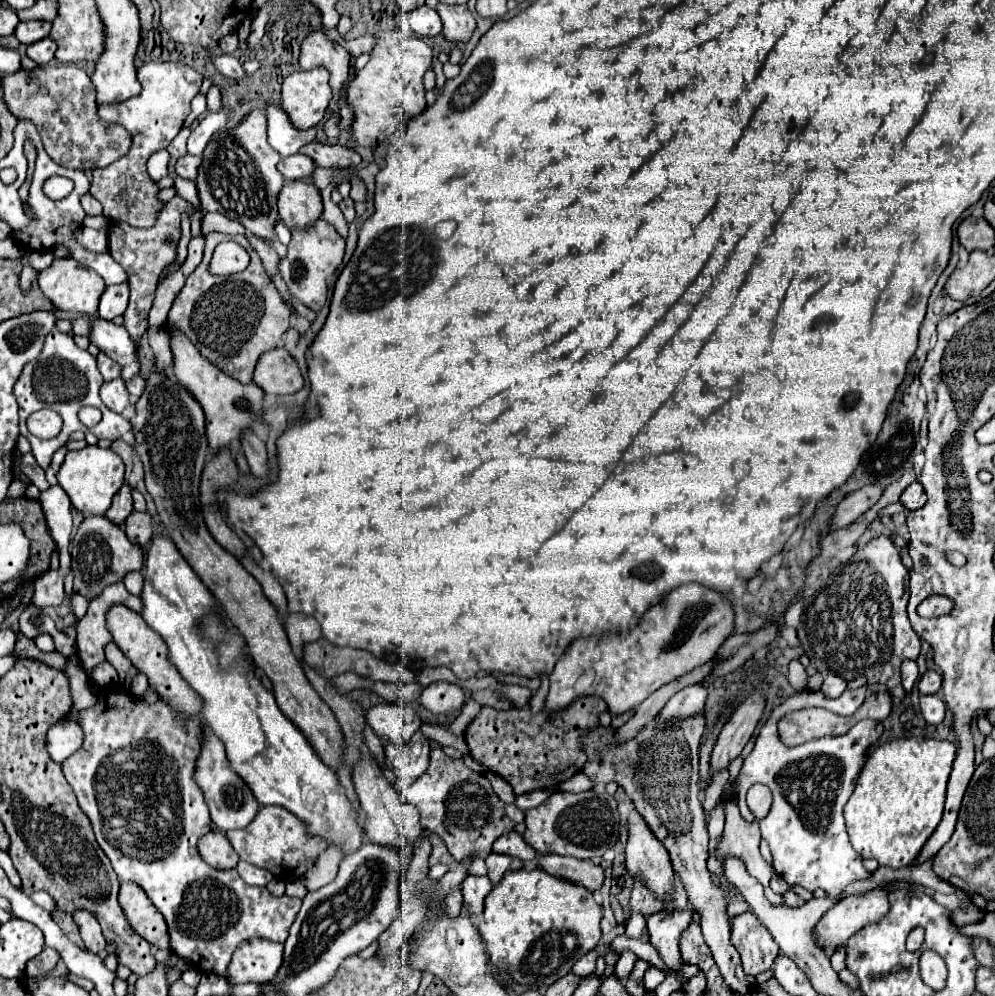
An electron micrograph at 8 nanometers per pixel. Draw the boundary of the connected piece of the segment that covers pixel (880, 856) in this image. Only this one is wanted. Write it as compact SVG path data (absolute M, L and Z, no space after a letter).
M900 738L872 750L850 796L844 818L852 848L862 858L874 858L882 866L900 868L912 864L928 836L942 820L946 782L956 754L954 742L932 738Z

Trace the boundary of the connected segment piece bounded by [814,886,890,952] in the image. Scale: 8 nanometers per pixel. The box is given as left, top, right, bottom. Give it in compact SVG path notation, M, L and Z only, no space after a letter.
M878 888L874 892L846 896L836 902L814 926L814 936L822 950L834 952L846 944L846 940L862 930L864 926L882 920L890 904L886 904L886 888Z

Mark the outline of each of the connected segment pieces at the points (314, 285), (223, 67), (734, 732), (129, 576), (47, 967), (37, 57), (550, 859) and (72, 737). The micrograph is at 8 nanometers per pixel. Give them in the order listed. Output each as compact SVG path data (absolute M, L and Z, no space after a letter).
M318 218L308 228L292 228L290 232L292 240L288 244L286 256L280 258L278 262L278 272L286 282L292 298L298 298L302 304L318 312L326 302L326 292L328 292L326 278L334 274L334 270L340 266L344 258L344 238L324 218Z
M220 54L220 56L214 56L212 62L214 62L216 70L218 70L222 76L230 78L230 80L242 80L242 78L248 76L246 70L242 68L242 62L240 62L236 56L232 56L232 54Z
M754 692L748 696L732 714L732 718L724 724L716 746L712 750L710 760L710 774L718 774L722 770L728 770L730 762L740 756L746 742L750 740L760 716L764 710L764 696L762 692Z
M128 572L123 580L126 589L136 596L142 592L144 578L140 572Z
M44 948L36 958L32 958L28 964L26 964L26 976L28 978L44 978L48 976L56 962L60 960L60 954L52 948Z
M42 38L34 44L28 46L26 54L36 62L36 64L48 64L54 58L56 52L56 42L52 38Z
M544 854L538 858L538 868L542 868L544 872L580 884L588 890L596 890L602 886L604 882L604 870L594 864L592 860L580 860L580 858L572 858L572 856L558 856L558 854Z
M64 718L64 722L48 730L48 752L56 762L72 756L82 746L82 728L76 720Z

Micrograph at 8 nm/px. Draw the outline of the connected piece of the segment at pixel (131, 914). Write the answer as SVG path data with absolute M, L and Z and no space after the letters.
M122 882L118 900L138 936L142 936L154 948L170 950L170 934L164 916L152 906L144 890L140 890L134 882Z

